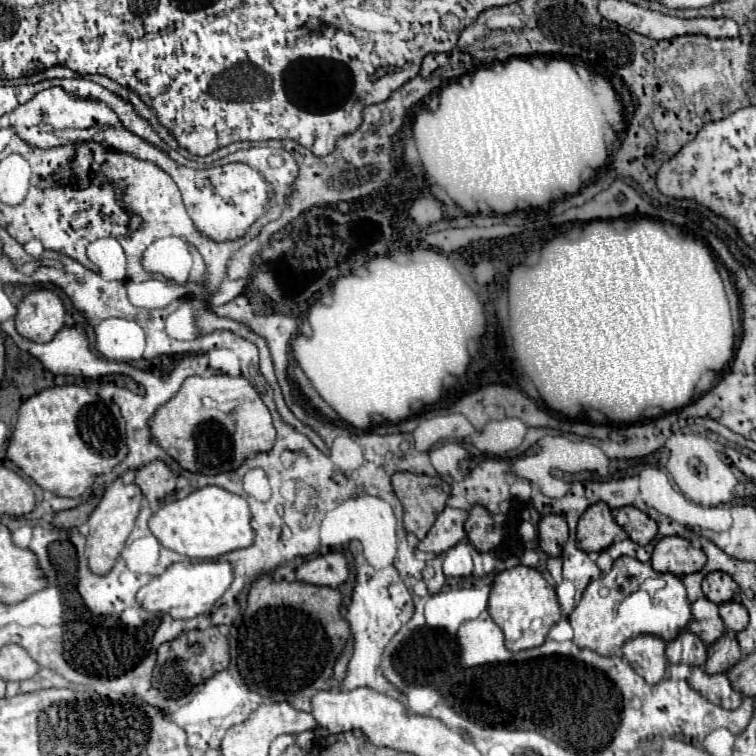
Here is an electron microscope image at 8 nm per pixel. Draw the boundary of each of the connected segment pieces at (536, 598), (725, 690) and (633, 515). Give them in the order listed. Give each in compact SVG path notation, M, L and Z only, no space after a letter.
M526 565L506 569L494 577L488 601L488 613L492 615L494 623L504 631L506 647L510 651L542 645L550 627L562 619L562 609L554 587L542 577L540 571Z
M692 667L692 673L688 677L688 685L696 689L700 695L704 695L710 703L722 705L726 709L736 709L742 703L740 691L736 691L728 679L726 673L708 675L702 667Z
M628 505L628 507L616 509L614 517L616 517L616 523L628 533L628 537L638 545L648 545L650 541L654 541L658 525L644 511Z

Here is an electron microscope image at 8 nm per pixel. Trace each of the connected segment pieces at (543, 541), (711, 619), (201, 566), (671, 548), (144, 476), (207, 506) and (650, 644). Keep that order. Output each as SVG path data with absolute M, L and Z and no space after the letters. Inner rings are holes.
M544 515L538 523L538 543L546 555L558 557L562 553L564 543L568 541L568 525L560 515Z
M706 597L692 603L692 621L688 629L696 633L702 641L714 643L724 633L724 621L718 615L718 605Z
M180 561L170 565L162 575L154 577L148 585L144 585L136 599L142 603L146 611L168 613L174 619L190 619L200 613L208 613L210 607L228 591L234 581L232 563L226 561Z
M662 537L652 555L652 567L658 573L674 573L674 575L688 575L696 573L704 567L706 555L702 549L692 547L692 543L684 537Z
M152 461L140 467L138 475L134 477L134 483L142 489L148 503L160 503L168 493L176 489L176 481L178 475L164 461Z
M216 485L196 489L188 497L164 505L150 517L148 525L152 535L166 549L192 559L216 559L228 551L248 547L254 539L246 499Z
M638 635L622 645L622 655L650 685L658 683L666 673L664 639L656 635Z

